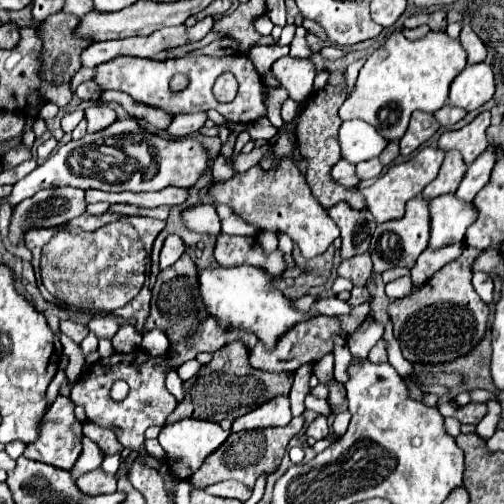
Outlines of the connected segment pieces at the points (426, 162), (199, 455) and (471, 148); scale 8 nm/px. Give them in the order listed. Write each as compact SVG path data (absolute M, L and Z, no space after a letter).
M424 147L422 151L416 153L416 157L412 161L406 161L406 163L400 163L400 165L394 165L390 167L376 183L372 183L370 187L356 187L356 191L364 197L366 201L366 207L368 211L374 215L376 223L386 223L390 219L400 219L404 215L404 205L406 201L414 199L416 195L422 193L422 189L436 179L438 171L440 171L440 165L442 165L442 159L444 159L444 153L440 149L434 149L434 147Z
M184 419L172 425L164 425L158 441L166 451L166 461L174 469L180 479L192 477L194 469L202 465L202 461L222 445L222 441L230 435L218 423L212 421L196 421Z
M482 111L472 123L462 129L446 131L438 139L438 147L442 151L460 151L466 165L470 165L486 147L486 127L490 125L490 113Z

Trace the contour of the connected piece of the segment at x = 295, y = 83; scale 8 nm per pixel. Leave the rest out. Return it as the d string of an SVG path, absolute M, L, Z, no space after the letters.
M282 57L274 61L272 65L274 77L280 81L280 87L284 87L296 103L306 99L312 93L312 83L316 77L314 63L310 59L292 59Z

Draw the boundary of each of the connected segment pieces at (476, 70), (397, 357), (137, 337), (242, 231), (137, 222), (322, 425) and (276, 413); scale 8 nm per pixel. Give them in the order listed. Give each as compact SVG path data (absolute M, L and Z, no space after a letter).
M486 63L466 65L466 69L452 81L448 105L464 111L474 111L490 101L494 95L494 73Z
M388 323L388 327L385 327L382 339L387 343L388 362L402 378L412 377L414 375L413 365L402 355L398 340L393 335L393 323Z
M124 323L120 325L118 335L114 335L112 345L118 353L130 353L140 349L140 341L142 341L142 335L136 331L136 327L132 323Z
M222 205L222 207L216 207L218 211L218 217L222 221L222 233L228 233L228 235L242 235L242 237L254 237L258 231L250 225L246 225L246 221L242 221L240 217L234 217L234 213Z
M128 217L128 223L136 227L140 239L144 241L144 247L150 254L154 243L154 237L164 229L164 221L158 219L146 219L146 217Z
M318 415L306 429L306 435L314 439L324 439L328 435L328 419L324 415Z
M278 397L268 405L260 405L250 413L238 417L232 423L232 431L246 431L246 429L266 429L266 427L284 427L292 419L290 401L288 397Z

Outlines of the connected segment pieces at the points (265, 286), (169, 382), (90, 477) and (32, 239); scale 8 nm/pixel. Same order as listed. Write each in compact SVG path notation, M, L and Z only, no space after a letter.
M242 265L242 267L218 267L218 269L200 269L200 295L202 301L208 309L208 313L212 317L218 319L220 325L224 327L240 327L246 331L254 331L258 335L260 341L264 341L266 347L272 347L274 341L278 341L278 337L282 333L286 333L286 329L290 329L290 325L296 325L296 321L304 321L312 315L350 315L352 313L352 305L348 301L336 299L336 297L328 297L328 299L320 299L308 313L298 313L296 309L290 307L290 301L282 297L282 293L278 289L272 287L272 279L268 279L260 269L250 267L250 265Z
M174 369L166 371L166 387L168 387L168 391L170 391L170 393L174 393L174 395L176 395L176 399L178 399L178 401L182 399L182 395L184 395L184 391L182 391L182 379L178 377L178 373L176 373Z
M94 469L90 473L84 473L78 481L76 481L78 489L84 495L106 495L106 493L114 493L116 491L116 477L114 475L106 475L102 473L102 469Z
M32 229L26 233L26 247L32 251L32 265L38 271L40 267L40 257L42 257L42 249L46 247L46 243L56 235L57 229Z

